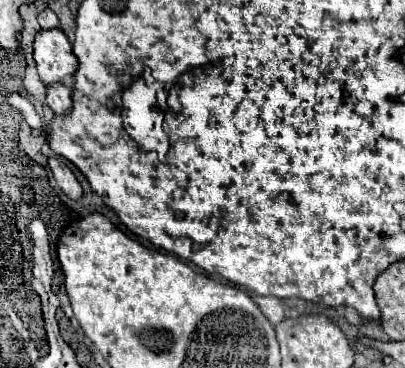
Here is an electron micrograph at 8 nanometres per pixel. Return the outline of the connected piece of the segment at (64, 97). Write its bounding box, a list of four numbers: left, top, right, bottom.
[47,83,71,115]

